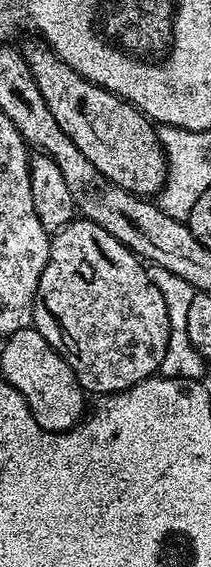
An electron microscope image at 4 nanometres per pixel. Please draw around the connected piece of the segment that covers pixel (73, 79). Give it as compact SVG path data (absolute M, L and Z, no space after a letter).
M32 37L36 38L25 40L22 53L26 64L30 64L30 72L34 72L34 84L38 84L38 92L42 92L50 116L58 120L58 128L78 144L78 152L94 164L103 181L113 182L131 194L159 195L166 180L168 161L156 135L157 127L125 98L119 98L104 86L87 82L81 74L74 72L74 68L58 57L43 37Z

